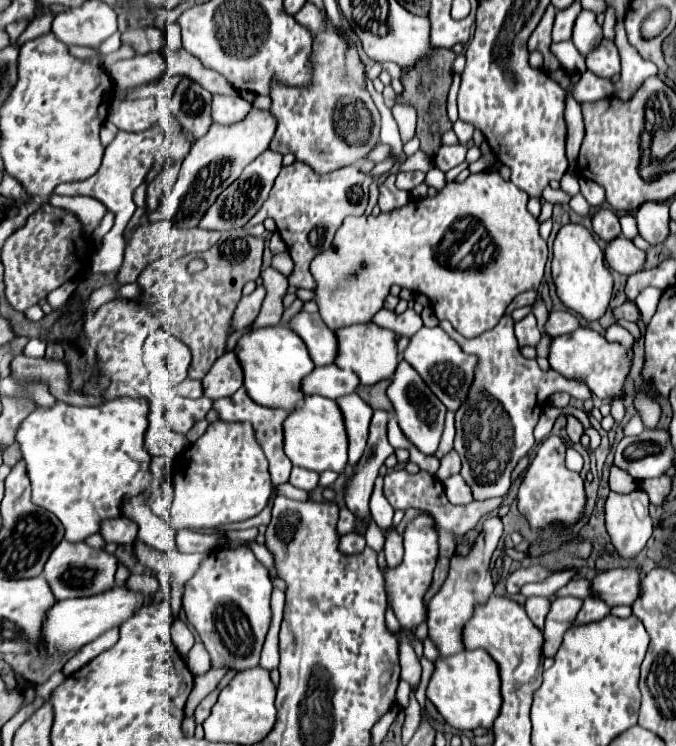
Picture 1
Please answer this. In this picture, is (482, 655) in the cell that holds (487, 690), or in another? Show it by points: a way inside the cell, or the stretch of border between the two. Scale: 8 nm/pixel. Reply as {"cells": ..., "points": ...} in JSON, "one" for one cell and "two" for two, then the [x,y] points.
{"cells":"one","points":[[486,690]]}

